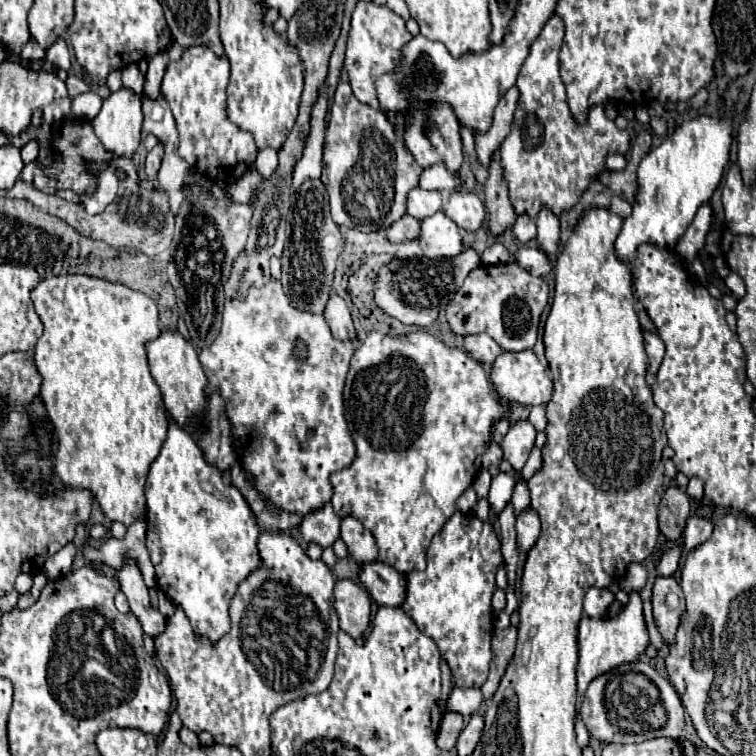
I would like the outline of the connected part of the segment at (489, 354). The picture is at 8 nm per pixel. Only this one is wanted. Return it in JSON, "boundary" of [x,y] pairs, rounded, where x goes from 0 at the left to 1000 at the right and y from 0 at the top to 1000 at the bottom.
{"boundary":[[[619,442],[614,444],[614,463],[638,481],[651,481],[664,460],[646,442]]]}

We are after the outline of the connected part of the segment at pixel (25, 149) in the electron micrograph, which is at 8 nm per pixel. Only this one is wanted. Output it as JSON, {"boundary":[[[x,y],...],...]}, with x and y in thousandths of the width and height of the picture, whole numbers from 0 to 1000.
{"boundary":[[[40,185],[37,190],[32,190],[29,193],[29,212],[32,212],[32,217],[37,217],[37,214],[45,214],[48,209],[50,209],[50,188],[48,185]]]}

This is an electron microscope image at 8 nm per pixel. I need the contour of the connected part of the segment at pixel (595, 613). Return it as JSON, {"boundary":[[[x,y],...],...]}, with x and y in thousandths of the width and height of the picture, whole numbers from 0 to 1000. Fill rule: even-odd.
{"boundary":[[[780,778],[772,791],[772,810],[783,817],[794,817],[796,810],[812,796],[812,786],[804,778]]]}

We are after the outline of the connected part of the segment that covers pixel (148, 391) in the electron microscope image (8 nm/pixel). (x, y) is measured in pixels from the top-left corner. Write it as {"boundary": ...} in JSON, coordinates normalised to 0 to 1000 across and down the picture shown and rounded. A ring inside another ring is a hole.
{"boundary":[[[87,362],[87,365],[58,368],[42,384],[42,399],[45,399],[48,415],[53,418],[56,431],[58,431],[58,442],[53,444],[53,450],[48,452],[48,460],[45,460],[45,481],[48,481],[48,487],[56,497],[53,524],[61,534],[63,550],[71,558],[74,574],[77,574],[77,582],[79,582],[77,598],[71,601],[71,627],[87,646],[122,648],[124,661],[130,664],[130,669],[132,669],[132,675],[140,685],[172,696],[193,680],[193,659],[190,659],[193,627],[196,627],[198,611],[204,611],[204,606],[212,601],[212,593],[214,593],[214,585],[220,582],[220,569],[222,569],[222,550],[220,550],[220,540],[217,540],[217,532],[214,532],[214,521],[212,521],[209,508],[198,497],[196,474],[193,474],[193,452],[209,447],[209,442],[214,439],[212,437],[212,421],[209,421],[209,405],[198,392],[193,392],[183,384],[175,384],[169,378],[151,376],[151,373],[143,373],[143,370],[135,370],[135,368],[124,368],[124,365],[108,365],[108,362]]]}

